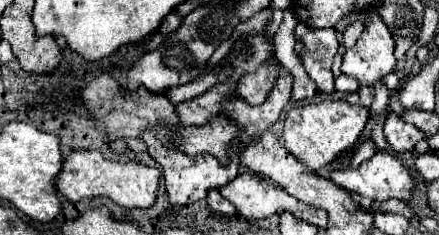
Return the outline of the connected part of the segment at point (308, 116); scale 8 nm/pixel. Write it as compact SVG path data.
M326 100L318 104L306 104L300 108L292 108L286 112L284 122L284 144L300 162L306 162L306 166L314 172L328 170L330 164L340 158L346 150L354 148L358 144L358 138L368 122L370 114L368 108L356 104L348 104L344 100Z

